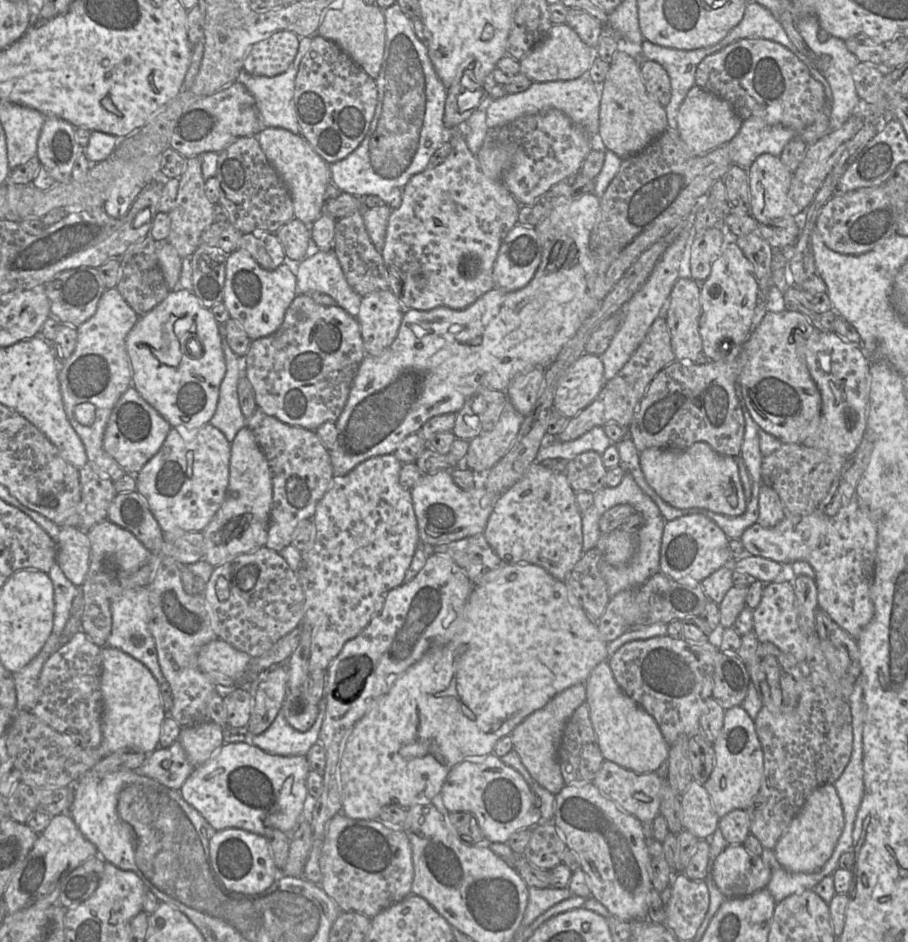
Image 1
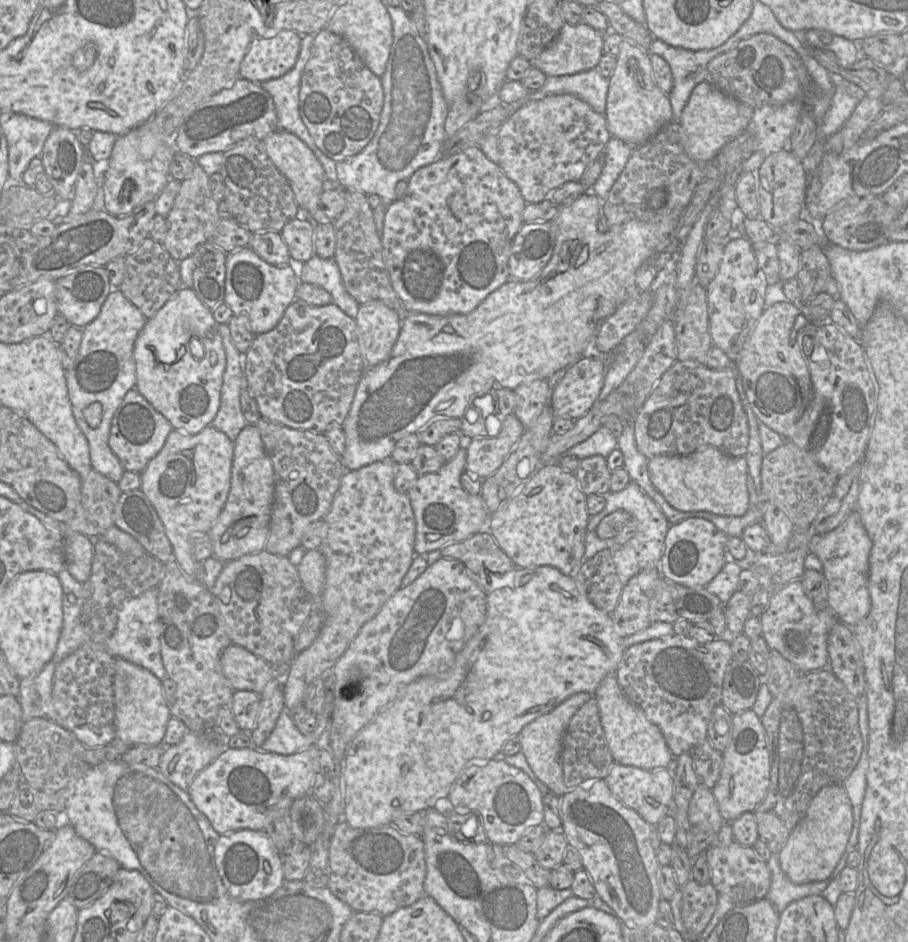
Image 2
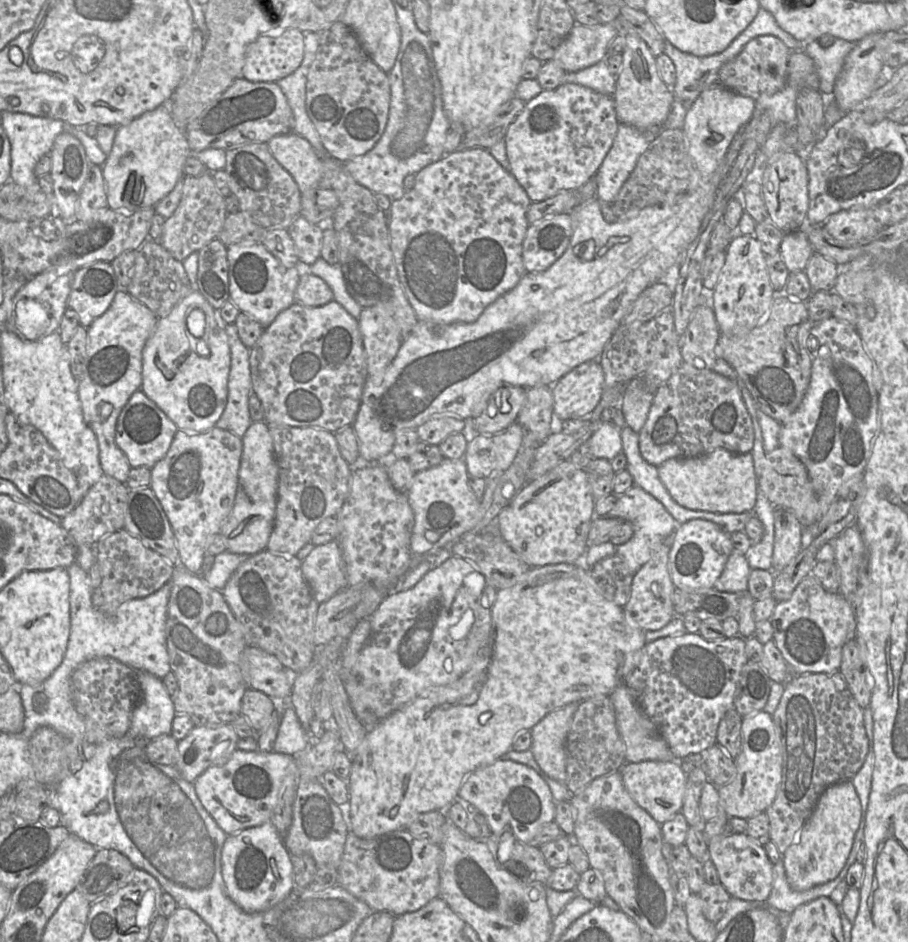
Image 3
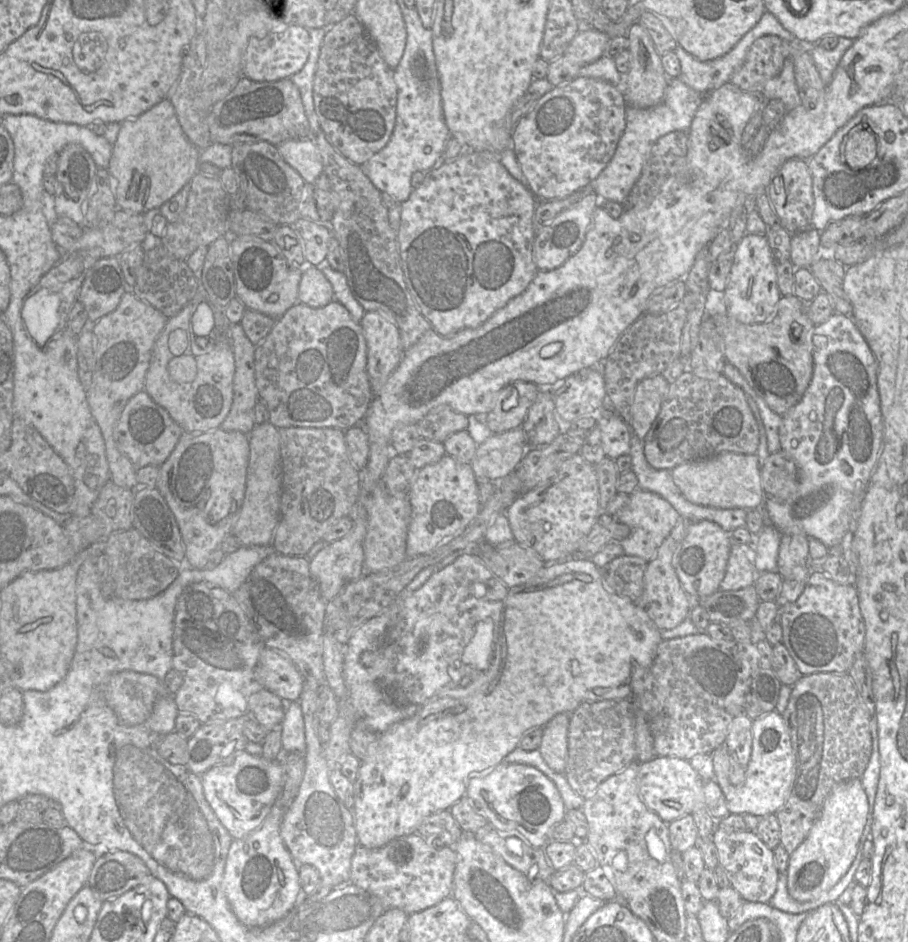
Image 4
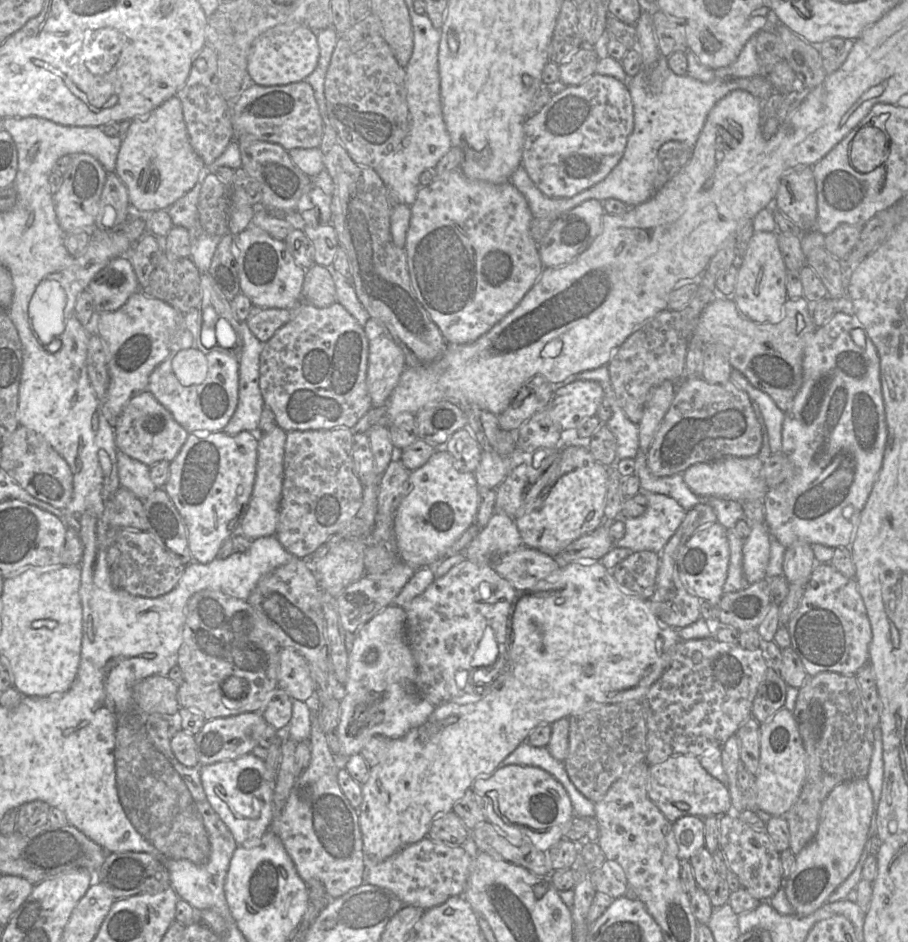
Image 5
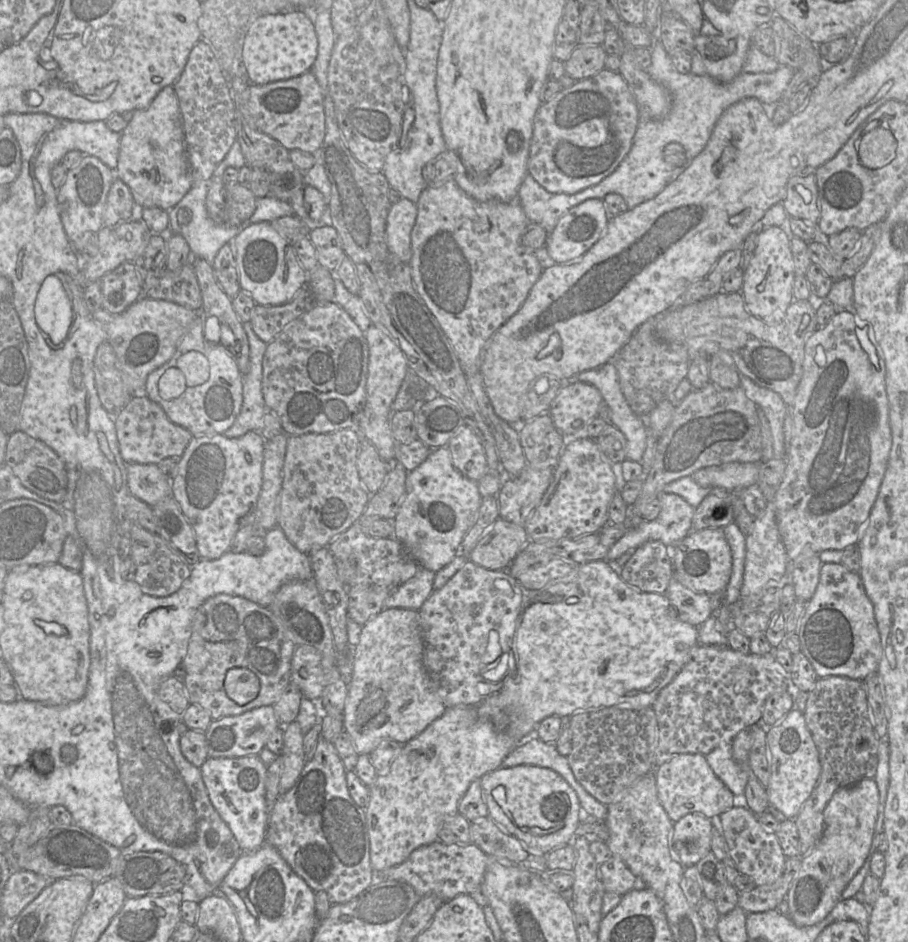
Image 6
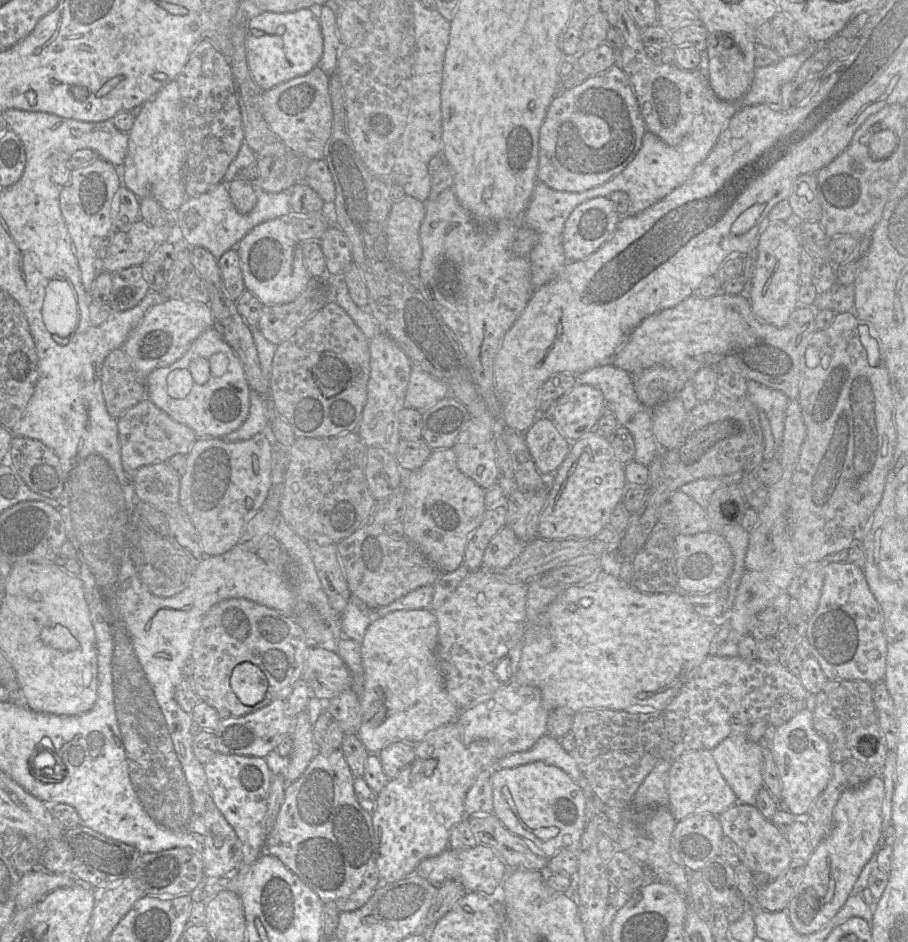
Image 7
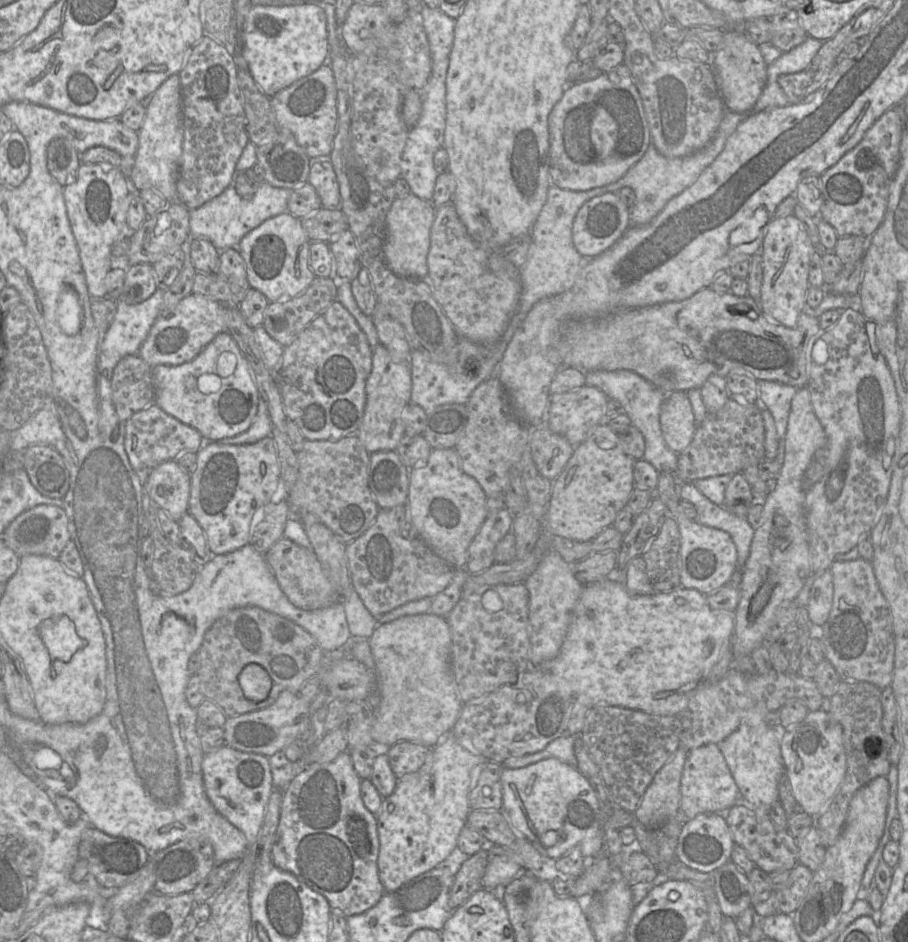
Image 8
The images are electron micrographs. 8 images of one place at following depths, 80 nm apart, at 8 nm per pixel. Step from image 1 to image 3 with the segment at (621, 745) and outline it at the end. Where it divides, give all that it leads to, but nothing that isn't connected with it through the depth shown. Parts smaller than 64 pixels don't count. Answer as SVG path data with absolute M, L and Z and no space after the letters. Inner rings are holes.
M620 683L608 696L615 709L618 732L626 747L626 762L677 760L625 684Z

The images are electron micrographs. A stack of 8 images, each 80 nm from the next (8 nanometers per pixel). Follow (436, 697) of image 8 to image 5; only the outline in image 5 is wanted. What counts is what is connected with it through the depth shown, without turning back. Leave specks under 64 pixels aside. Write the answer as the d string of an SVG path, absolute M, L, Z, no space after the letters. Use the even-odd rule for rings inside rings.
M392 604L355 632L352 649L348 652L348 677L344 685L344 697L340 701L340 720L335 730L343 758L359 754L367 741L375 735L389 739L405 736L410 730L423 725L435 709L435 706L423 699L415 689L417 667L407 641L406 621L405 609Z

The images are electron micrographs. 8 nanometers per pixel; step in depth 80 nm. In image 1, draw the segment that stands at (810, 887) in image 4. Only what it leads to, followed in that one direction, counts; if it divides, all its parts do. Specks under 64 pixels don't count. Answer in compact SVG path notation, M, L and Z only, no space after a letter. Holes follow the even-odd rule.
M832 784L816 788L807 798L778 840L774 853L778 862L792 873L812 873L819 870L831 857L845 824L843 807Z

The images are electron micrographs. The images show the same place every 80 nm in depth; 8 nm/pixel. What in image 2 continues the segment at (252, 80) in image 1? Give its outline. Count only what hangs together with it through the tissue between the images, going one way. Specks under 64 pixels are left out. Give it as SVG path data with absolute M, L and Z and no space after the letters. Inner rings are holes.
M301 35L302 36L302 46L294 67L285 75L280 78L275 78L260 83L261 87L270 94L275 105L277 117L278 117L278 129L285 130L296 135L301 139L315 154L319 162L321 163L325 178L334 182L337 182L337 170L336 162L325 155L315 144L310 132L308 131L306 125L304 124L300 111L299 111L299 92L302 73L304 68L310 58L312 46L314 43L315 35Z

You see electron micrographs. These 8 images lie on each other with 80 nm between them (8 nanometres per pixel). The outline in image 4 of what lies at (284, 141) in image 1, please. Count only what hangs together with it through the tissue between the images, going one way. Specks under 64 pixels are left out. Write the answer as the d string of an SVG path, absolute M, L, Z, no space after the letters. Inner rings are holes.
M287 140L277 146L282 158L294 168L306 183L314 185L323 173L321 156L314 140Z

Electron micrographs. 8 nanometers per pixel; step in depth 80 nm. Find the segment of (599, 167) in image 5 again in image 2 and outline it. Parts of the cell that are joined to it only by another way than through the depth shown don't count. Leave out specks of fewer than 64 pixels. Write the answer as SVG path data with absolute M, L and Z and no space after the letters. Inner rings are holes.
M572 94L547 96L517 109L498 130L498 165L519 188L526 203L540 202L568 181L579 180L610 140L606 117Z

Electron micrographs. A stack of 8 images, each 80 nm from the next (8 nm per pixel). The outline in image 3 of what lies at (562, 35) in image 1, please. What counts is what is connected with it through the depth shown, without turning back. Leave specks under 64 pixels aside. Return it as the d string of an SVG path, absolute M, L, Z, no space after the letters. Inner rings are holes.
M611 23L593 26L576 24L552 59L566 72L588 68L608 56L608 45L618 34Z

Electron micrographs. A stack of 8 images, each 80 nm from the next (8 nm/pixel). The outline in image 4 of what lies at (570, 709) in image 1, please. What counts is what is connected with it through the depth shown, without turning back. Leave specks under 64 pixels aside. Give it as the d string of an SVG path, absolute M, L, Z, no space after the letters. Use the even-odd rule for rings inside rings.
M560 712L543 726L538 748L547 765L558 773L565 773L567 764L570 713Z

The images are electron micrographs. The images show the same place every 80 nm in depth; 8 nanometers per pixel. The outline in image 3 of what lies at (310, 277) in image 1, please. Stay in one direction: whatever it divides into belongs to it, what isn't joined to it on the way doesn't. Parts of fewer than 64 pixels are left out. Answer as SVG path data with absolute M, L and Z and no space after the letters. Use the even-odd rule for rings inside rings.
M323 258L310 265L310 273L322 278L331 288L334 300L338 302L351 316L358 319L363 309L348 293L344 276L339 265L327 263Z

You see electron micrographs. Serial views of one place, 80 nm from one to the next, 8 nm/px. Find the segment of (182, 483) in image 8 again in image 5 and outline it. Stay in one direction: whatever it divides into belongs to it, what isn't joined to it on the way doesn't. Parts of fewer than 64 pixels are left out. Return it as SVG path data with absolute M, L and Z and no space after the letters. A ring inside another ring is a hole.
M117 452L117 471L120 485L132 492L140 500L146 499L156 486L150 478L150 467Z

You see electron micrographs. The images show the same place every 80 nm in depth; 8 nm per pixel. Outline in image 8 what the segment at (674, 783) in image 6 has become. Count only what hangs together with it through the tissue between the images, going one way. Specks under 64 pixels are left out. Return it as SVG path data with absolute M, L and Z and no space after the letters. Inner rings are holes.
M706 744L688 753L681 777L681 816L686 820L699 814L725 813L740 799L739 788L717 744Z

